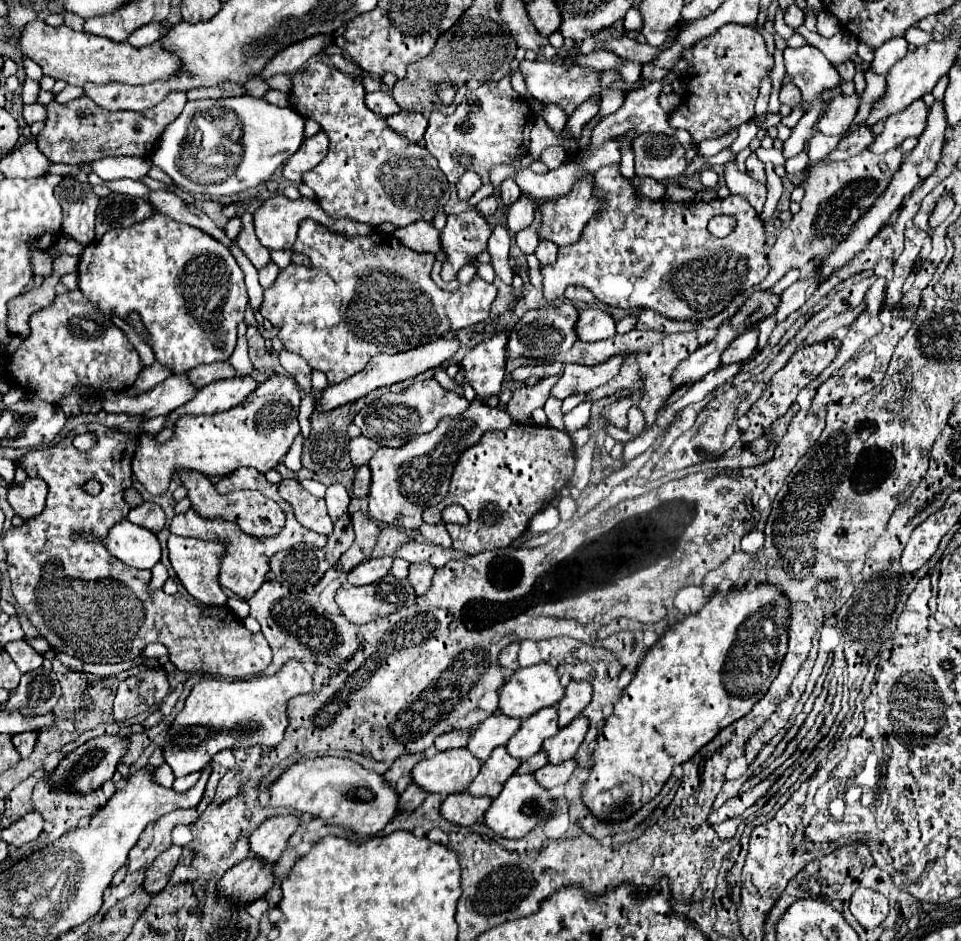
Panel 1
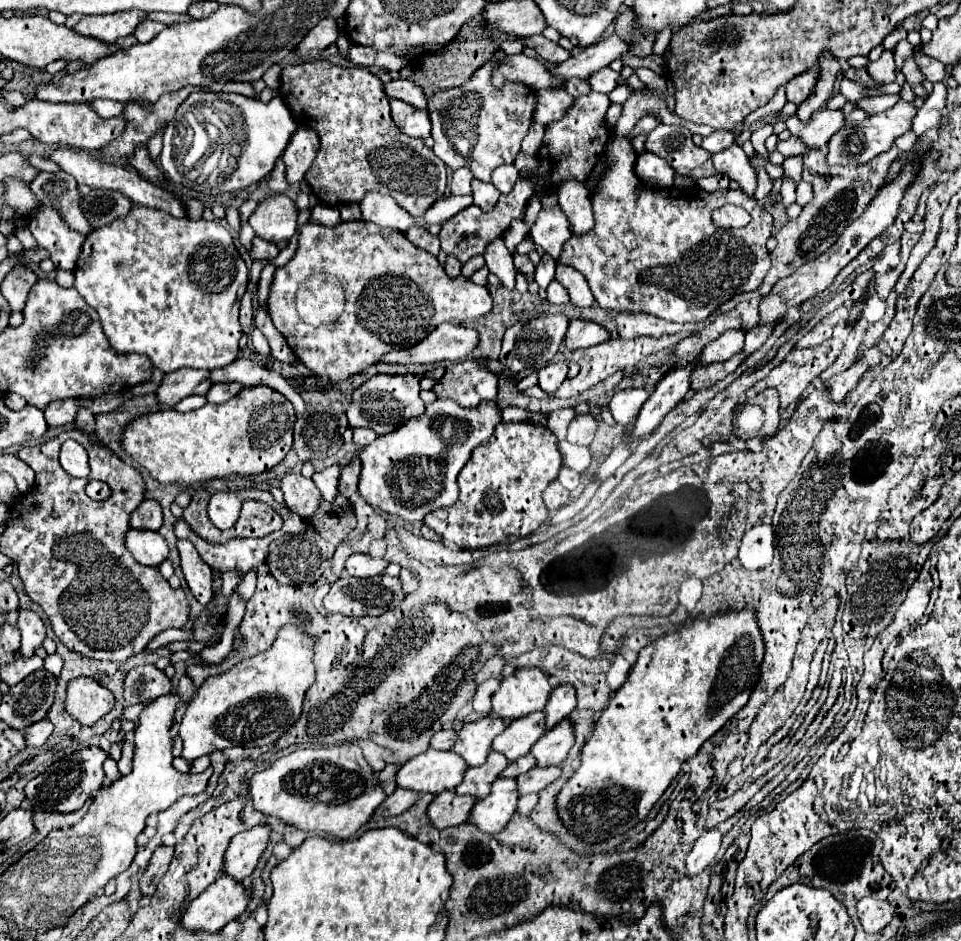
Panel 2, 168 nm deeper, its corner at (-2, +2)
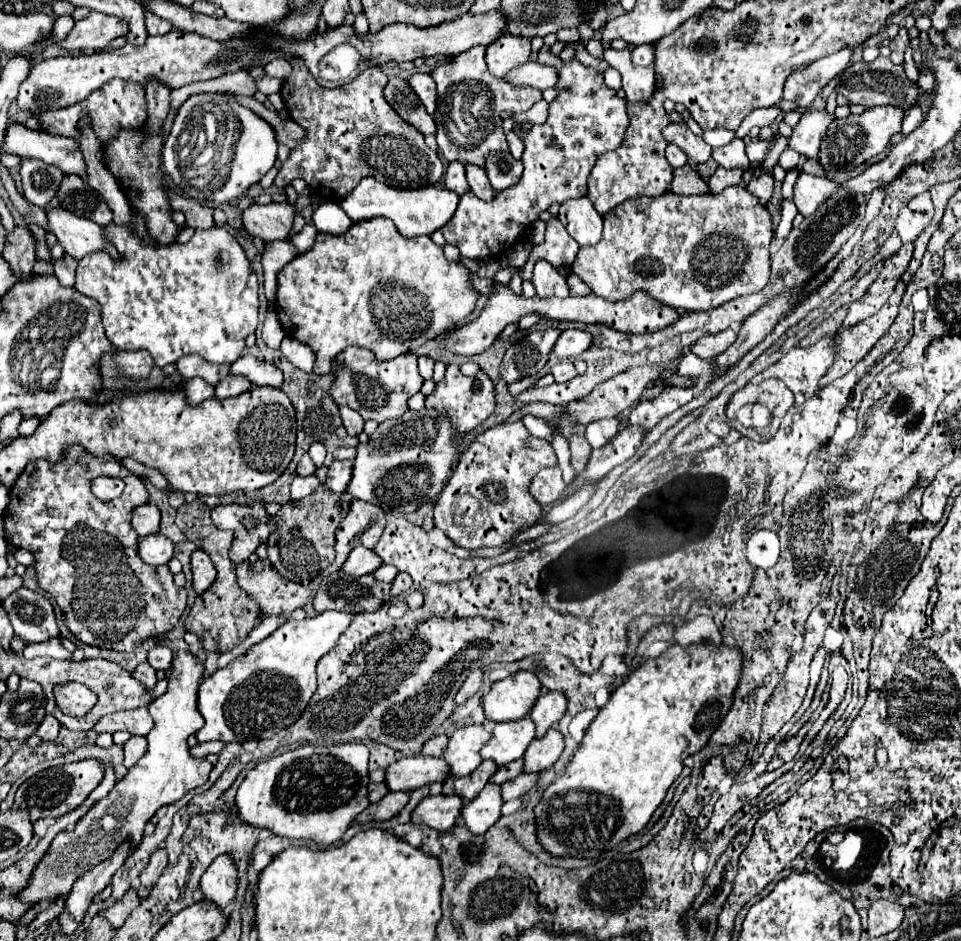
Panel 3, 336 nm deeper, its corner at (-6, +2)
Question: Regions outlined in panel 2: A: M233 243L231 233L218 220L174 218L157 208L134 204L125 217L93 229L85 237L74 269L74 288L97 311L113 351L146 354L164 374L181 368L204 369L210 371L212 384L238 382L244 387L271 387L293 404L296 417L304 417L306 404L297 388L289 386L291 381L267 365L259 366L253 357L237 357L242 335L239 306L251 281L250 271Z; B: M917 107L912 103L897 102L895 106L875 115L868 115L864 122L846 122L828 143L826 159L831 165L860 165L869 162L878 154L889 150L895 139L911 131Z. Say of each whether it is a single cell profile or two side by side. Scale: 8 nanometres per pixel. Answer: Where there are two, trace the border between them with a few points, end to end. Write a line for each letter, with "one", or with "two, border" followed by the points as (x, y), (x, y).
A: two, border (238, 357), (226, 366), (215, 367), (210, 371)
B: one

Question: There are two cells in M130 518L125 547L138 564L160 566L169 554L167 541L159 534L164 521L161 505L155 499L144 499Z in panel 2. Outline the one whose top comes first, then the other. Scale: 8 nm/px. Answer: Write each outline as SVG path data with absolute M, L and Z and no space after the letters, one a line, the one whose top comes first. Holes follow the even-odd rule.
M144 499L130 518L130 528L138 530L159 531L164 521L161 505L155 499Z
M129 528L124 537L125 547L138 564L158 567L168 559L169 547L159 531Z

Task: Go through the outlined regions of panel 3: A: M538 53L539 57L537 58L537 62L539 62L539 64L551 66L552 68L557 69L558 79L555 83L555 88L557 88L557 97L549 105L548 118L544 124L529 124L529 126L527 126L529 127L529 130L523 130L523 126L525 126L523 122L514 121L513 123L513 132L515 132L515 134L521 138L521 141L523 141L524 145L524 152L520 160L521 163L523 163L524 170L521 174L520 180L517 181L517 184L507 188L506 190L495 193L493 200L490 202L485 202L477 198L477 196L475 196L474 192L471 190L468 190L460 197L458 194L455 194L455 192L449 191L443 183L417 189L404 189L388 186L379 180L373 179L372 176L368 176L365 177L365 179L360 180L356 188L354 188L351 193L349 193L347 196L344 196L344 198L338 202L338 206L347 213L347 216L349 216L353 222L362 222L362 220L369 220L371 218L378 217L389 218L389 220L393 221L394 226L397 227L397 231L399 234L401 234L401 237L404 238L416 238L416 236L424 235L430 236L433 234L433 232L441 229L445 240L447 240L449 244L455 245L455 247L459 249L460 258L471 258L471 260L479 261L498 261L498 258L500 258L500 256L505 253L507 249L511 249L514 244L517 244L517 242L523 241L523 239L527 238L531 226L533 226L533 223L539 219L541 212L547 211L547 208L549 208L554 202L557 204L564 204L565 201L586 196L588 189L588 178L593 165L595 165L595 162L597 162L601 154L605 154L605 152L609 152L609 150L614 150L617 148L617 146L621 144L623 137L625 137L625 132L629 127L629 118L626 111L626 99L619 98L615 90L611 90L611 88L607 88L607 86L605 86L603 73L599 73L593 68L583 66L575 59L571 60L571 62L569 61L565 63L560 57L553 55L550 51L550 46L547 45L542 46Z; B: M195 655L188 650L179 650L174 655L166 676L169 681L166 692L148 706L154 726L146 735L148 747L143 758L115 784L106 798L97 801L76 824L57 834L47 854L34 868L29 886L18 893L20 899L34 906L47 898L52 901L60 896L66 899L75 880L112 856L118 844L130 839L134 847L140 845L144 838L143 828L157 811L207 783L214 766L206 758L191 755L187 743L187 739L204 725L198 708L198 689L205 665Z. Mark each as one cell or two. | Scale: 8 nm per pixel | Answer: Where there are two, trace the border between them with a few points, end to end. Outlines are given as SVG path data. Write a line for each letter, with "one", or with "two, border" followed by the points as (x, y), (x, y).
A: two, border (460, 197), (452, 216), (439, 228)
B: one

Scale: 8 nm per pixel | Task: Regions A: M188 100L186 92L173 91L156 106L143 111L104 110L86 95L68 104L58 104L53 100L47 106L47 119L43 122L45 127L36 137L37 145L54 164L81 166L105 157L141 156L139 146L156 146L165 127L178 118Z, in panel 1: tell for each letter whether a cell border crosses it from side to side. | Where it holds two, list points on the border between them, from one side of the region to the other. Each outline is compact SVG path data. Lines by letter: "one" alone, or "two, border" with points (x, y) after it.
A: one

